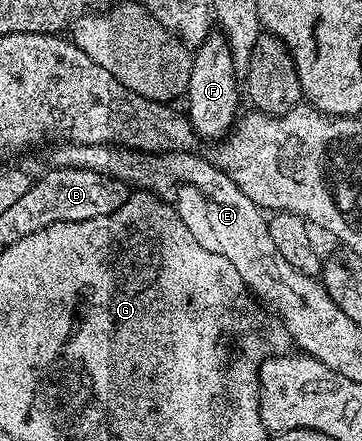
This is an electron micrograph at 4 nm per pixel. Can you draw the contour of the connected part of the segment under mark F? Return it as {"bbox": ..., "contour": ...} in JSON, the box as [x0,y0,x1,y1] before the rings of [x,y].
{"bbox":[185,33,241,141],"contour":[[[222,33],[207,35],[202,45],[194,48],[191,57],[191,72],[185,92],[185,114],[191,126],[200,136],[208,135],[211,141],[222,139],[235,126],[240,114],[239,95],[241,99],[241,76],[235,71],[233,53],[229,53],[229,41]]]}

